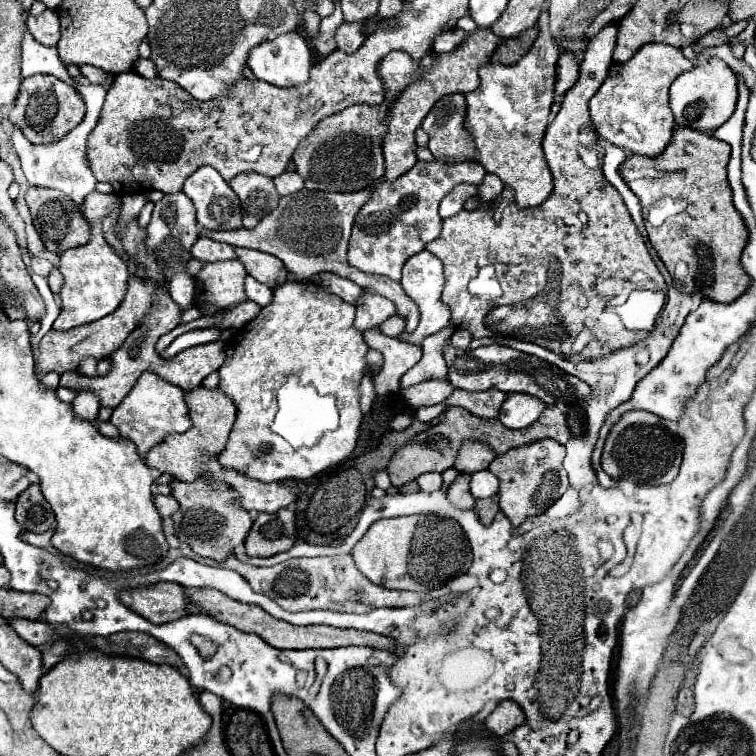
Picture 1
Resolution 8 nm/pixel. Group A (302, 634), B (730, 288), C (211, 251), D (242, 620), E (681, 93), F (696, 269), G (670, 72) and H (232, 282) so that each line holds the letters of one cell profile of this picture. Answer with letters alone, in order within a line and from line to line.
A D
B F
C
E
G
H

